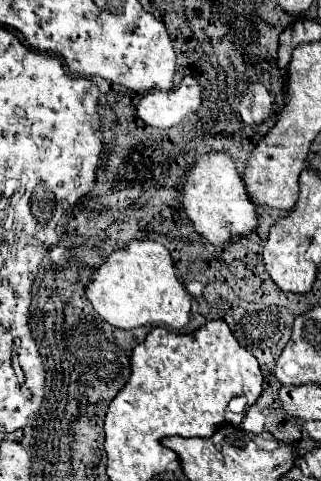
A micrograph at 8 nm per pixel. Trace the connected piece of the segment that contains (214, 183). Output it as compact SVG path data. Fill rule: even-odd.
M198 155L184 179L184 209L196 231L212 245L224 247L256 233L258 213L256 205L246 195L244 181L240 179L232 159L228 155Z

